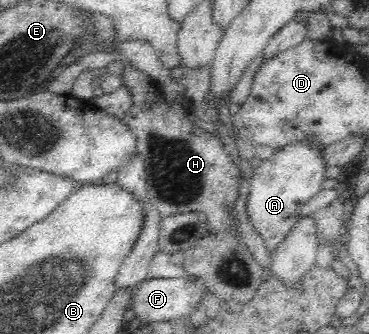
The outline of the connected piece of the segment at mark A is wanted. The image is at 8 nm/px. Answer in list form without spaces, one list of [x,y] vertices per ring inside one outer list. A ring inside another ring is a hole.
[[[294,143],[276,150],[270,159],[262,161],[260,167],[252,171],[246,195],[246,214],[256,234],[263,239],[268,253],[272,253],[290,235],[302,217],[296,212],[321,190],[326,169],[322,149],[309,143]]]

